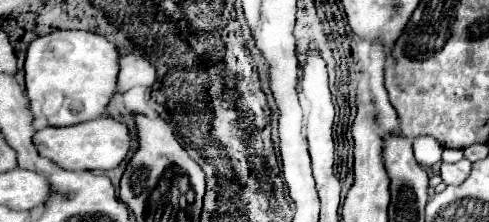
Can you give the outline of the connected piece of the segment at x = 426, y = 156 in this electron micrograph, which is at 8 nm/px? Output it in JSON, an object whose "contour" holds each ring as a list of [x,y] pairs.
{"contour":[[[416,137],[412,149],[416,161],[424,167],[430,167],[442,159],[442,147],[434,137]]]}

